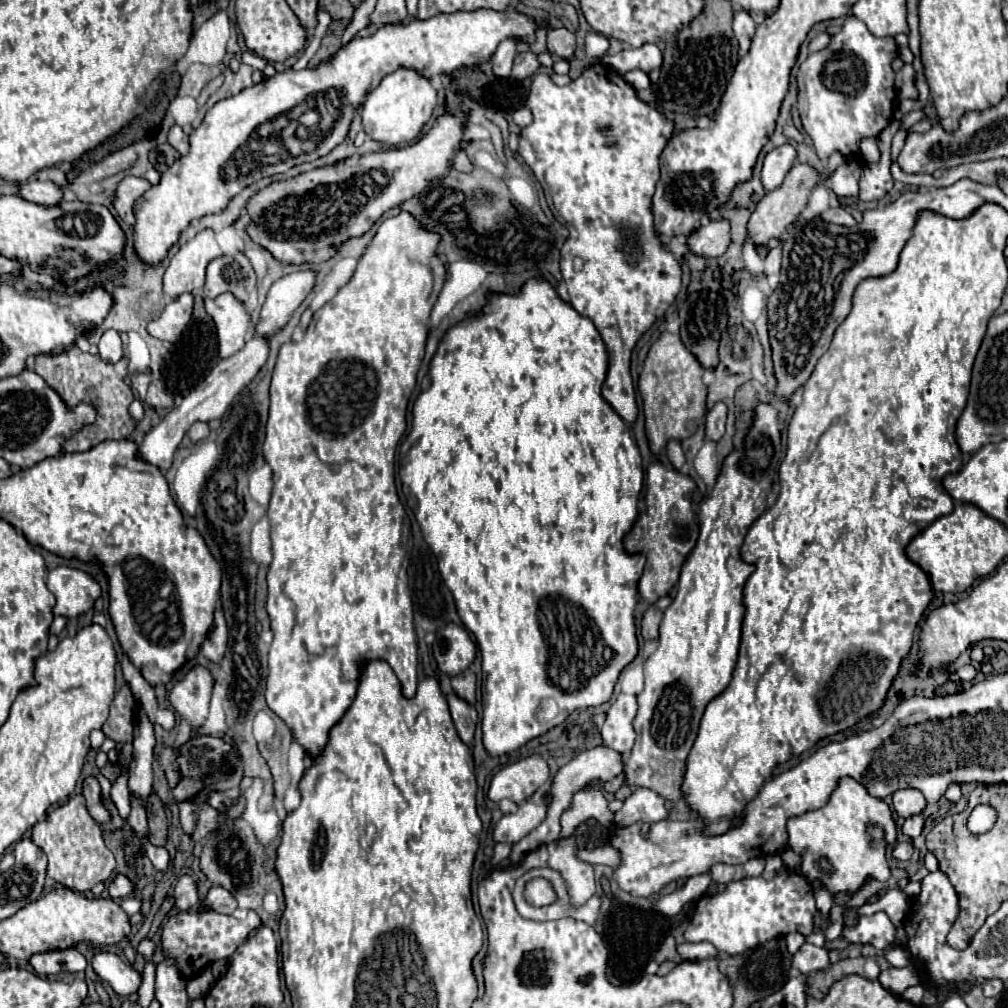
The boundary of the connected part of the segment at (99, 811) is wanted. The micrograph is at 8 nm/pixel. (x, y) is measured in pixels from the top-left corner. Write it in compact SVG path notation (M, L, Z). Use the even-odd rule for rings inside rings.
M96 776L84 778L82 796L86 798L86 808L88 808L90 816L96 820L96 824L100 824L100 826L108 824L110 822L110 812L102 802L102 790L100 790L100 784L98 784Z

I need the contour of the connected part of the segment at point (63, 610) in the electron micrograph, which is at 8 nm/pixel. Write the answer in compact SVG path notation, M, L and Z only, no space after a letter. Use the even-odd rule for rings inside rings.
M58 566L58 568L50 570L46 584L48 584L48 590L56 596L56 604L52 606L52 614L54 616L64 616L68 620L88 612L100 596L100 586L98 586L96 580L92 580L82 570L74 570L74 568L68 568L68 566Z

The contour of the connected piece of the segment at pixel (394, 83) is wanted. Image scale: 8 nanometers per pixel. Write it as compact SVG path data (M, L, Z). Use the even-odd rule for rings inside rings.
M398 68L396 72L384 76L376 90L372 90L364 100L364 116L362 124L370 138L380 140L390 146L400 146L412 142L422 126L428 122L436 106L436 88L432 86L430 78L422 76L414 68Z

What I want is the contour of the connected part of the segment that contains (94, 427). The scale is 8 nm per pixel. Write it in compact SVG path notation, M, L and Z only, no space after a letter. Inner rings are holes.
M74 346L70 350L58 350L50 356L38 356L34 364L34 372L44 378L44 382L64 400L68 408L74 408L78 404L90 404L96 408L96 420L92 424L84 424L70 438L66 438L62 444L62 454L86 452L104 440L130 438L132 430L138 426L138 420L134 420L128 412L128 406L134 400L134 394L130 386L126 384L126 376L130 372L128 358L122 358L120 362L110 364L110 362L104 362L98 354L92 356Z

